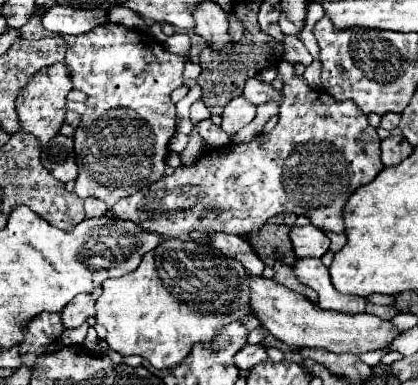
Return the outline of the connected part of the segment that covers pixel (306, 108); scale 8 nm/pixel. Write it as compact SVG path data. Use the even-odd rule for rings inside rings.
M291 63L279 65L279 79L285 81L283 91L269 89L269 83L261 81L259 77L251 77L243 89L243 95L251 103L267 103L273 99L281 101L279 123L269 135L257 135L253 141L243 145L229 145L219 149L211 149L203 153L193 167L177 167L173 175L161 177L151 187L121 199L115 207L111 207L113 219L133 221L147 229L155 231L163 237L177 237L189 241L189 231L203 231L203 233L231 233L231 235L249 235L265 225L273 215L279 213L295 213L305 215L309 221L323 229L343 233L343 205L355 193L357 187L373 181L377 173L383 169L381 163L381 149L379 149L379 135L375 127L367 123L367 115L351 105L351 101L337 103L325 91L311 89L303 77L293 75ZM311 177L311 187L315 187L315 201L307 201L307 183Z

